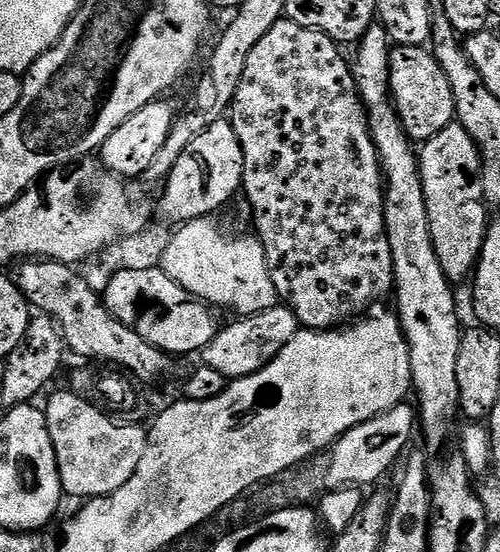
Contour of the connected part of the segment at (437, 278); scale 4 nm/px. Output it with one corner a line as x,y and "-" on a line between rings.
382,25
370,27
363,35
362,39
357,44
355,59
353,55
353,70
355,72
355,84
359,90
359,96
363,99
363,106
367,108
367,124
371,130
371,140
375,142
375,148
379,154
379,166
383,168
383,177
385,186
383,188
383,212
385,213
385,233
389,237
389,249
393,253
393,273
395,274
395,285
393,288
393,300
399,308
397,314
399,324
403,326
403,336
407,339
409,345
409,361
411,362
411,386
413,395
419,398
417,402
417,419
421,424
421,435
424,435
433,446
439,447
451,435
451,422
454,421
455,415
459,411
459,390
457,389
457,349
461,349
461,337
463,336
464,328
459,327
459,307
455,304
456,288
445,277
445,273
441,269
441,263
437,261
437,253
433,249
433,241
429,233
429,217
425,213
425,191
421,185
421,173
419,172
419,157
416,148
413,146
413,140
407,136
405,129
399,120
399,114
391,101
391,52
392,44
387,38
387,30

